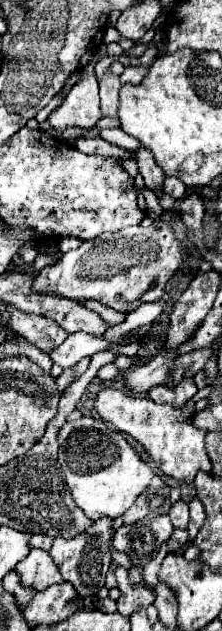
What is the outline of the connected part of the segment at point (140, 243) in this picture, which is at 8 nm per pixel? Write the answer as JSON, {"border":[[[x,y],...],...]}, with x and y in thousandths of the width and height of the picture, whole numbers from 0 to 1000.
{"border":[[[703,347],[676,360],[640,360],[640,357],[568,360],[532,369],[459,369],[423,379],[369,382],[351,395],[288,401],[243,420],[216,420],[180,433],[162,433],[144,445],[144,461],[171,468],[279,468],[297,474],[333,474],[360,483],[378,483],[378,477],[441,477],[468,487],[495,487],[532,496],[586,496],[622,490],[640,480],[721,477],[748,461],[739,455],[757,442],[784,436],[784,429],[838,407],[847,404],[811,388],[766,353]]]}

